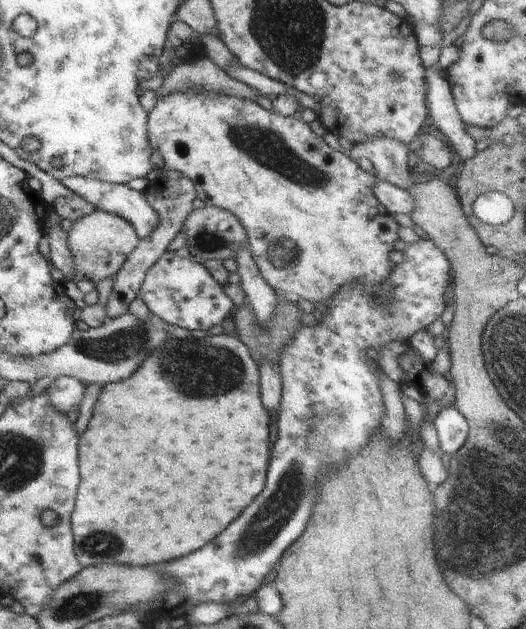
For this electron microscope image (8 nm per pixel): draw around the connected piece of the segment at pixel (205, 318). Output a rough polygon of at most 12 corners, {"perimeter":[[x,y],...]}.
{"perimeter":[[163,256],[136,297],[169,325],[209,330],[233,308],[194,258]]}

